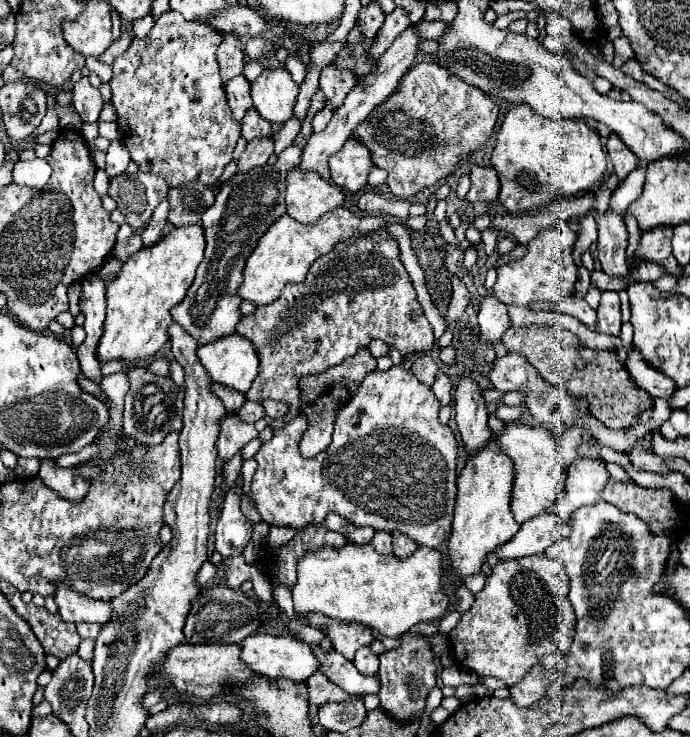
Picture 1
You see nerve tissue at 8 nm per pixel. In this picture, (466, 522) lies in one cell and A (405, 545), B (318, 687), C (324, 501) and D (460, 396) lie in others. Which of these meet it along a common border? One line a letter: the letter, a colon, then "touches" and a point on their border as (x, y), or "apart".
A: apart
B: apart
C: touches (453, 508)
D: touches (482, 447)

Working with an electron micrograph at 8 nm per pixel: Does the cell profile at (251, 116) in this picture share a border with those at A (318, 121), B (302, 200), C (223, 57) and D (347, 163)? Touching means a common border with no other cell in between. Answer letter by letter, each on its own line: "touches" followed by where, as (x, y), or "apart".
A: apart
B: apart
C: apart
D: apart

